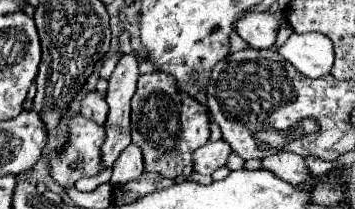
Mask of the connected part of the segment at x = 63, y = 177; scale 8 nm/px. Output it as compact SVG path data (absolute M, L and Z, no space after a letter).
M69 119L69 141L59 155L51 155L51 175L63 187L73 187L81 177L93 177L105 171L101 145L105 129L89 119Z

